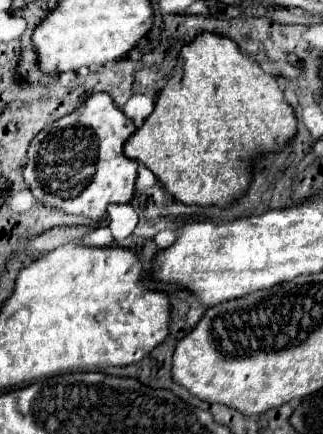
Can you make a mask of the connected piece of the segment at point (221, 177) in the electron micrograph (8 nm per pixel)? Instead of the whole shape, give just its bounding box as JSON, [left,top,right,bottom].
[125,32,297,206]

